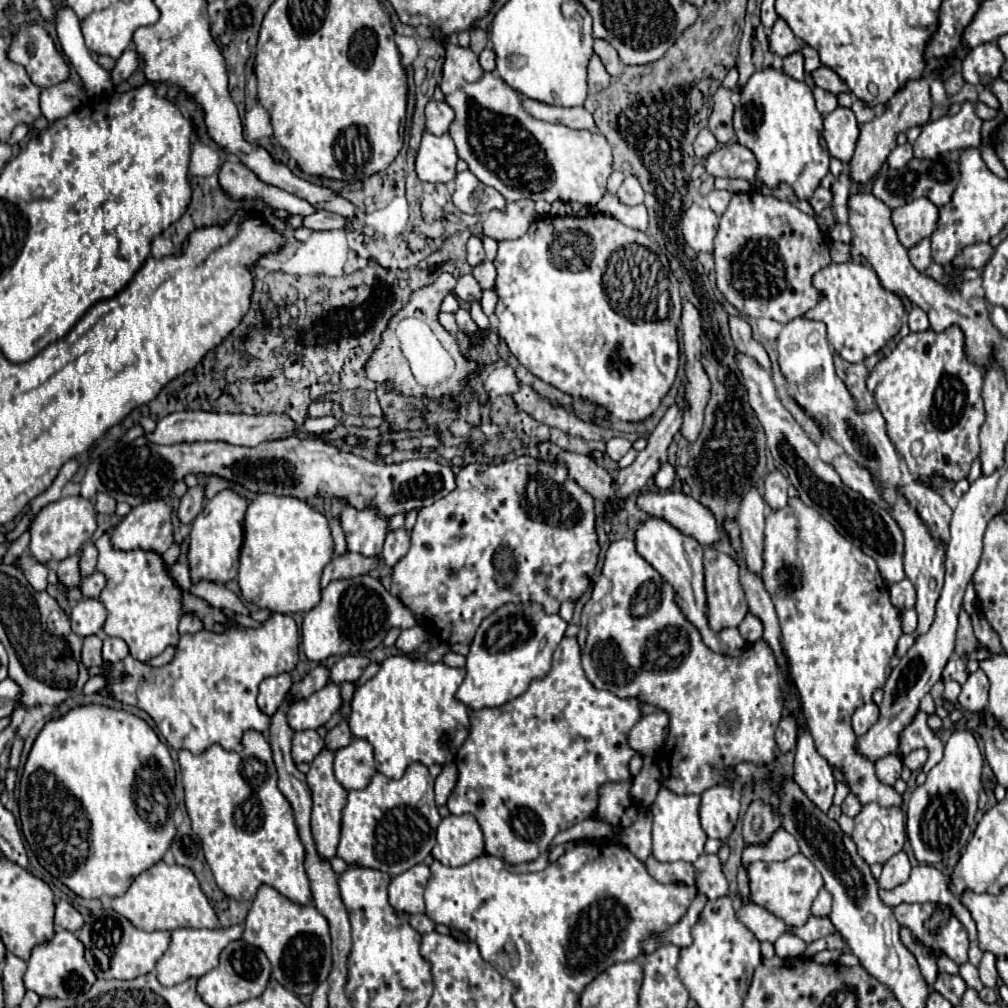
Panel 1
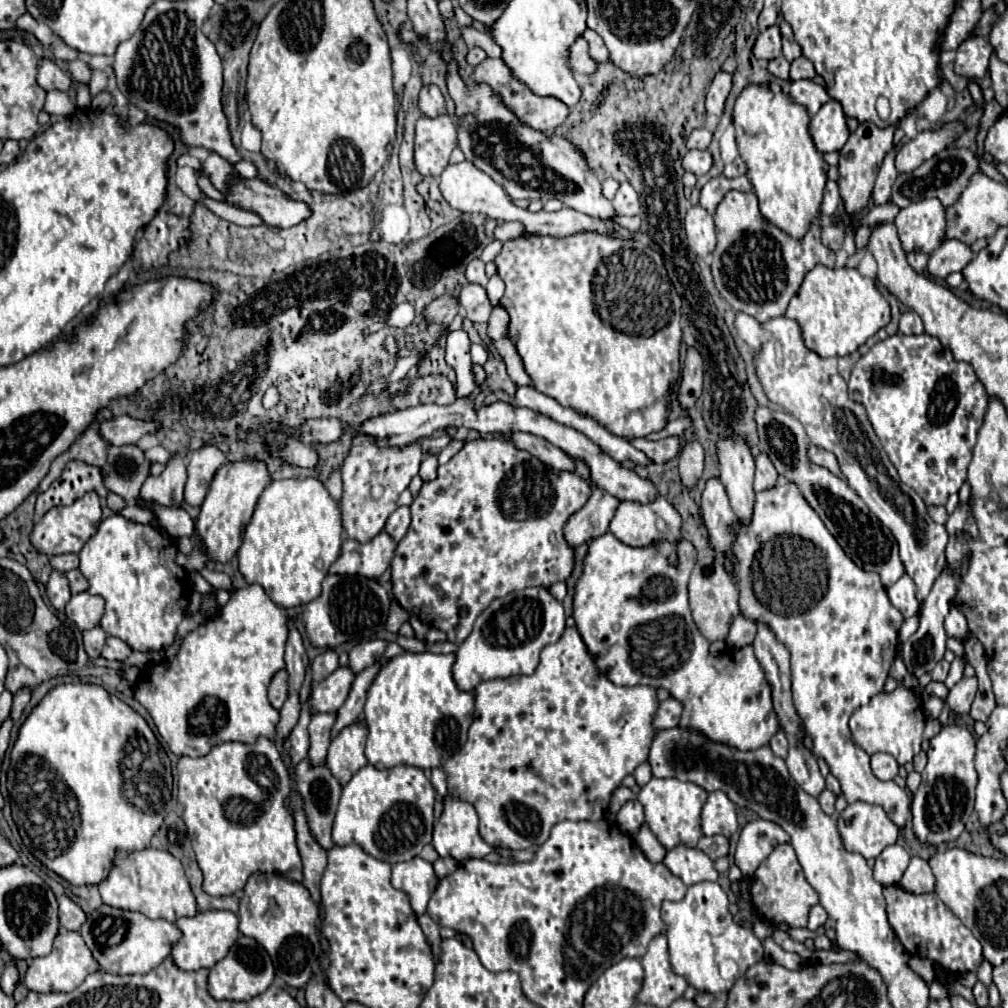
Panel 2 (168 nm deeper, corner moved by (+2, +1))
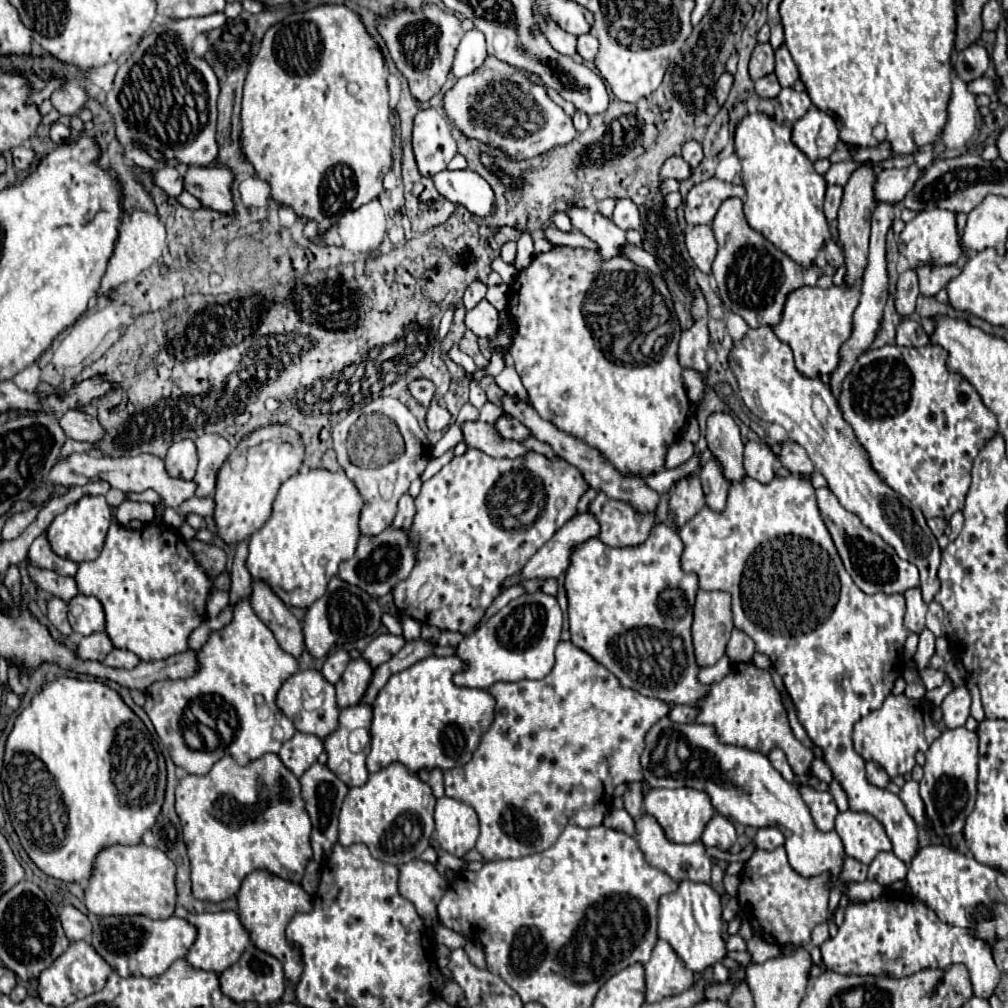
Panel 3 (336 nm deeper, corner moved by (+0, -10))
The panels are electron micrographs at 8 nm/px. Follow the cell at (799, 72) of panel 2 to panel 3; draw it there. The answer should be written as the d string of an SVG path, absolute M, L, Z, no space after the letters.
M785 45L775 51L775 75L779 77L781 87L793 87L795 81L799 79L799 71Z

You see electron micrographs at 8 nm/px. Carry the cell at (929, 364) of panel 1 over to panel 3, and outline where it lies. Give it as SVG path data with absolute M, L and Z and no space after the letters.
M885 345L865 351L843 381L843 391L839 395L843 417L853 427L857 441L867 449L873 469L889 487L917 505L927 519L951 519L955 511L963 509L971 483L973 459L997 431L995 415L981 403L977 391L963 375L947 369L945 359L947 351L939 345Z

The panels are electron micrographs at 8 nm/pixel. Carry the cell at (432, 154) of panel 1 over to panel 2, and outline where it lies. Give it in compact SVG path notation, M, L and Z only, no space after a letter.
M439 114L435 118L421 116L415 126L415 166L423 176L439 176L449 164L449 154L457 146L457 126L449 114Z

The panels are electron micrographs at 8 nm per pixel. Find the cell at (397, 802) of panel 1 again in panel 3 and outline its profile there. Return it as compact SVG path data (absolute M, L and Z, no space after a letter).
M393 763L369 775L365 785L349 789L339 815L339 843L343 847L363 843L375 859L401 867L411 859L419 859L429 847L429 837L435 829L433 807L431 787L411 775L401 763Z

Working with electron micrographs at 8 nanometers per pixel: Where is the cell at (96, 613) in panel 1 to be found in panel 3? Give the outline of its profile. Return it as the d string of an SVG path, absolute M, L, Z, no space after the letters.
M77 595L69 601L69 623L75 633L91 635L105 631L105 613L103 605L95 597Z

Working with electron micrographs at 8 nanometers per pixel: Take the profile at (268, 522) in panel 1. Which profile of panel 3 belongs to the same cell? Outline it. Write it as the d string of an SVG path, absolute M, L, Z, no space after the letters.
M327 469L315 471L299 471L291 479L287 479L273 503L273 513L267 523L251 535L249 539L249 557L247 569L255 581L263 581L271 587L271 591L287 605L307 609L315 599L323 595L329 579L337 575L337 569L343 561L351 559L355 553L355 545L359 539L359 513L363 499L357 487L347 479L343 471L331 473Z

